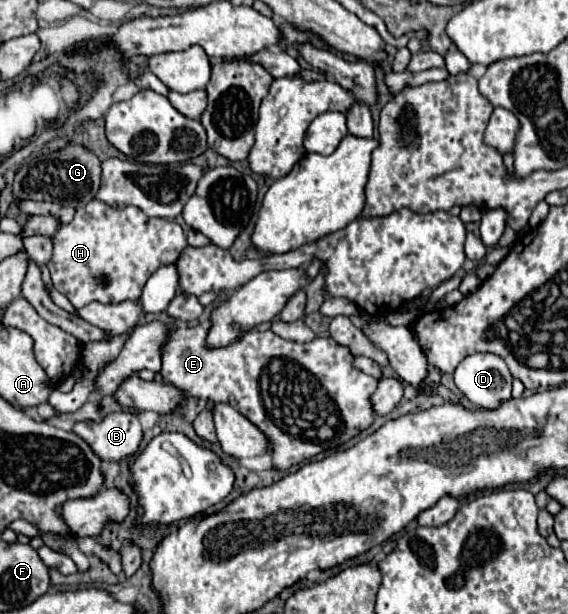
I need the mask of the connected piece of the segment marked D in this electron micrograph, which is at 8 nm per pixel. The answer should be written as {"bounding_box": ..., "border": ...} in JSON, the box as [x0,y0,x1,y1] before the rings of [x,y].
{"bounding_box":[454,353,512,409],"border":[[[476,353],[466,357],[458,369],[454,371],[454,383],[460,389],[460,393],[476,407],[476,409],[498,409],[504,401],[512,399],[512,375],[498,355],[492,353]]]}

